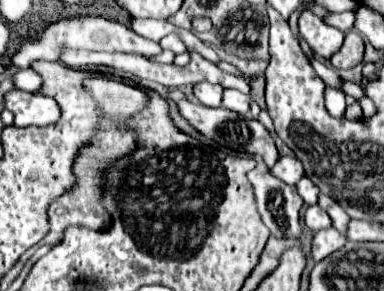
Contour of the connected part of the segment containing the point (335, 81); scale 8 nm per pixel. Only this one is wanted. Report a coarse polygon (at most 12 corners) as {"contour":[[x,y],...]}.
{"contour":[[315,57],[312,67],[325,84],[341,90],[342,79],[333,68],[326,67]]}

